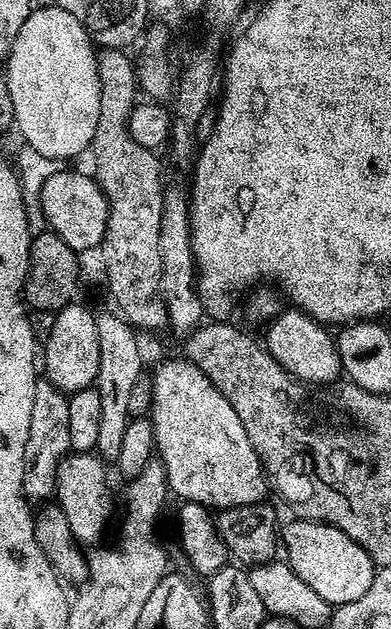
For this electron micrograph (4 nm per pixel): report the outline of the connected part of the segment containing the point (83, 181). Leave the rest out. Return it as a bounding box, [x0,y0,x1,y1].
[39,171,109,253]

